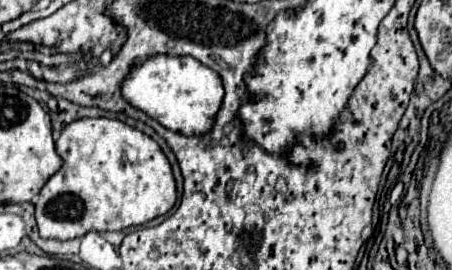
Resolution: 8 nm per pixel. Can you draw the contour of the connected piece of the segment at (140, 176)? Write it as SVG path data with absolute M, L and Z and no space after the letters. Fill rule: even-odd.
M78 119L62 129L56 141L56 151L62 157L62 169L48 179L36 199L36 221L44 239L70 241L88 231L120 231L148 223L166 215L176 199L176 181L172 167L154 139L118 119Z

